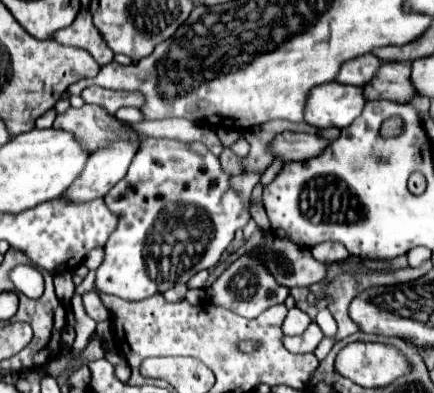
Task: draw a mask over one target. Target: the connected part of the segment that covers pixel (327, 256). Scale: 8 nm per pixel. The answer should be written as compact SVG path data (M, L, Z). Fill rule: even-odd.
M320 243L316 247L310 249L312 257L322 261L322 263L336 263L336 261L344 261L348 259L348 251L344 249L344 245L340 243Z

